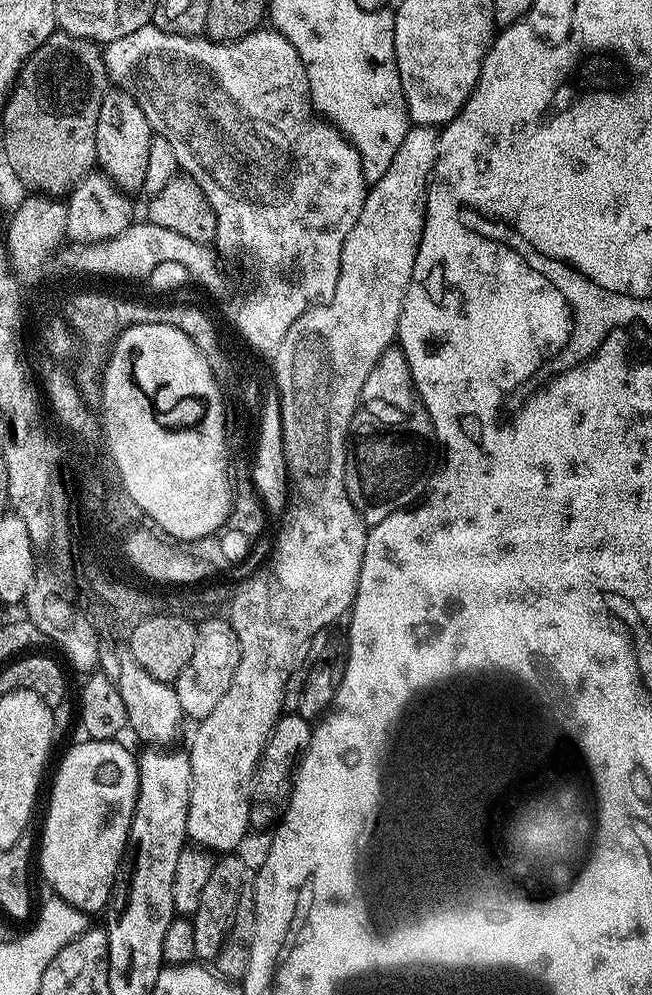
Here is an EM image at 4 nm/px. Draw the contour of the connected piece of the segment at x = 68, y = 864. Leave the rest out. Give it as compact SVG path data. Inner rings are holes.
M81 739L81 744L76 744L60 760L60 769L56 772L56 777L52 780L52 797L48 800L48 817L44 820L44 837L38 840L38 868L44 875L46 883L52 887L51 891L60 899L65 900L70 906L89 914L95 912L103 913L108 907L108 900L112 897L112 888L116 885L116 875L120 869L120 861L124 858L124 848L128 845L128 835L130 834L130 822L134 814L136 805L136 795L138 794L138 760L126 745L120 744L119 739L114 740L89 740Z

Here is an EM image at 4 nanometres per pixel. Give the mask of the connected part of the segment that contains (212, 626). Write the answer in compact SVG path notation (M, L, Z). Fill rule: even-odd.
M217 618L203 621L199 624L199 639L194 644L194 654L190 662L186 662L186 670L178 674L174 687L178 696L178 703L185 717L193 716L193 721L199 722L218 706L222 694L230 690L230 682L234 682L234 670L238 670L240 647L238 634L234 634L231 623L227 619Z

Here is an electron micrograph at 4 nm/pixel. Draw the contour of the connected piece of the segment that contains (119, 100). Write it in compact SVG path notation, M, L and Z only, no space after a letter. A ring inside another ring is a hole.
M113 87L104 93L102 110L98 110L98 134L96 135L96 162L99 171L111 177L119 187L135 194L146 182L146 161L153 138L152 127L142 114L142 106L122 88Z

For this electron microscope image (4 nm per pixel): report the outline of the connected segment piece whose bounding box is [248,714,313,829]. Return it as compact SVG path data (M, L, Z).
M284 714L277 720L270 738L260 755L256 773L252 779L249 825L253 829L268 828L279 821L292 796L292 781L300 758L310 746L313 725L297 714Z

